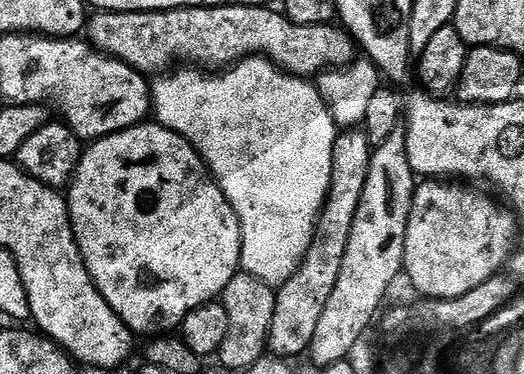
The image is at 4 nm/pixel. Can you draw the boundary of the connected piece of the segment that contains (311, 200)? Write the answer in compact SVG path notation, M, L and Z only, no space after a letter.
M245 57L243 61L231 66L227 71L219 75L205 75L200 71L176 71L171 75L164 75L160 81L151 86L152 108L154 117L161 125L165 125L170 131L182 135L196 148L197 155L204 160L209 173L216 179L216 184L226 195L226 199L234 207L234 211L240 220L240 269L243 272L262 279L267 285L278 287L282 285L296 271L298 260L303 256L306 246L314 233L314 226L318 220L324 200L328 196L328 187L332 179L332 156L334 155L334 143L338 136L338 126L332 117L332 112L321 97L319 89L311 80L302 77L293 77L289 73L276 68L267 57Z

